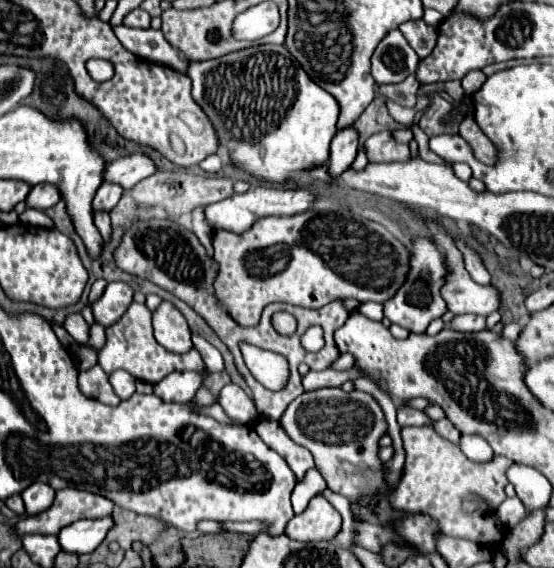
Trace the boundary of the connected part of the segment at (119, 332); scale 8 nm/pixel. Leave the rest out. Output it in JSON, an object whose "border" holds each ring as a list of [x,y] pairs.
{"border":[[[133,302],[129,306],[129,310],[113,324],[106,328],[106,353],[104,347],[98,355],[98,364],[111,374],[119,368],[127,370],[135,380],[147,382],[147,384],[157,384],[161,382],[167,374],[175,372],[175,370],[193,370],[199,372],[203,378],[209,376],[205,362],[199,354],[197,348],[191,348],[185,354],[173,354],[169,350],[165,350],[155,338],[153,338],[153,326],[151,326],[151,310],[145,304],[137,304]]]}

